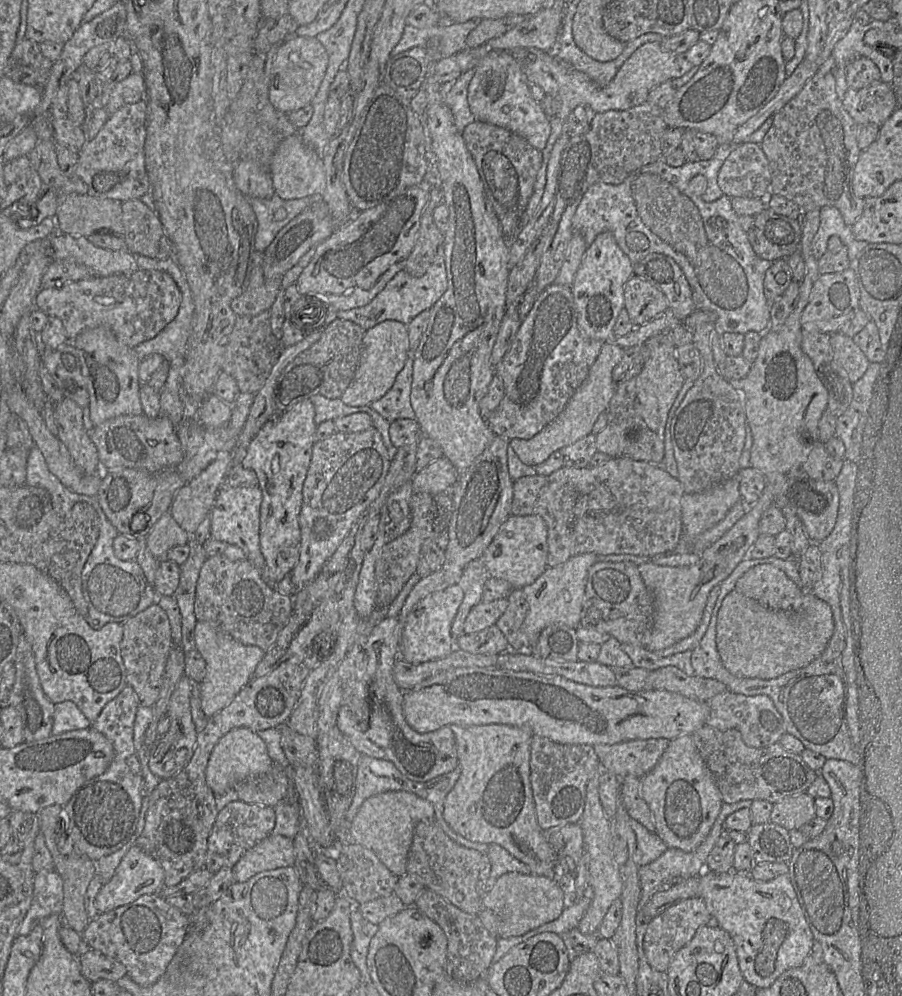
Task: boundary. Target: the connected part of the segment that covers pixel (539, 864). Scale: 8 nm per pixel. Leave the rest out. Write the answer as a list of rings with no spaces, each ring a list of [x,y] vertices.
[[[486,724],[486,725],[470,725],[470,726],[459,726],[451,725],[453,733],[455,735],[456,741],[456,751],[458,758],[458,767],[461,769],[461,774],[459,779],[455,783],[454,787],[447,794],[444,805],[443,805],[443,819],[446,824],[457,834],[466,838],[472,842],[479,842],[484,844],[498,844],[505,848],[510,854],[512,854],[519,861],[525,863],[530,868],[530,873],[535,875],[545,876],[553,881],[555,881],[563,890],[565,894],[565,907],[573,905],[571,902],[571,897],[573,895],[573,874],[575,872],[570,872],[569,868],[566,867],[566,863],[560,863],[558,855],[550,845],[548,841],[548,833],[540,828],[535,811],[535,802],[533,798],[533,792],[530,782],[530,746],[532,739],[534,737],[533,733],[524,728],[506,725],[506,724]]]

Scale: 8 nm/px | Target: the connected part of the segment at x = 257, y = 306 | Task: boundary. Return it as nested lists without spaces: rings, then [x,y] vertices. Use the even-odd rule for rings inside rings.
[[[252,250],[252,272],[249,285],[231,303],[232,310],[238,316],[256,316],[269,311],[282,290],[282,276],[270,279],[264,277],[262,253],[263,251]]]

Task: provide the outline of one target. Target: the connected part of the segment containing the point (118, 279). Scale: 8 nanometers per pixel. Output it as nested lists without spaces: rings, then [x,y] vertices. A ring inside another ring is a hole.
[[[139,270],[128,274],[86,278],[61,287],[41,289],[34,300],[34,309],[59,318],[69,342],[86,329],[108,327],[118,341],[129,347],[154,338],[177,315],[182,294],[174,279],[159,270]]]

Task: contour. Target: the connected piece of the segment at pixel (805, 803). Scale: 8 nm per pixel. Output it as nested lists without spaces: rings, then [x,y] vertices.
[[[804,792],[773,804],[769,822],[790,832],[801,829],[814,818],[815,798]]]

